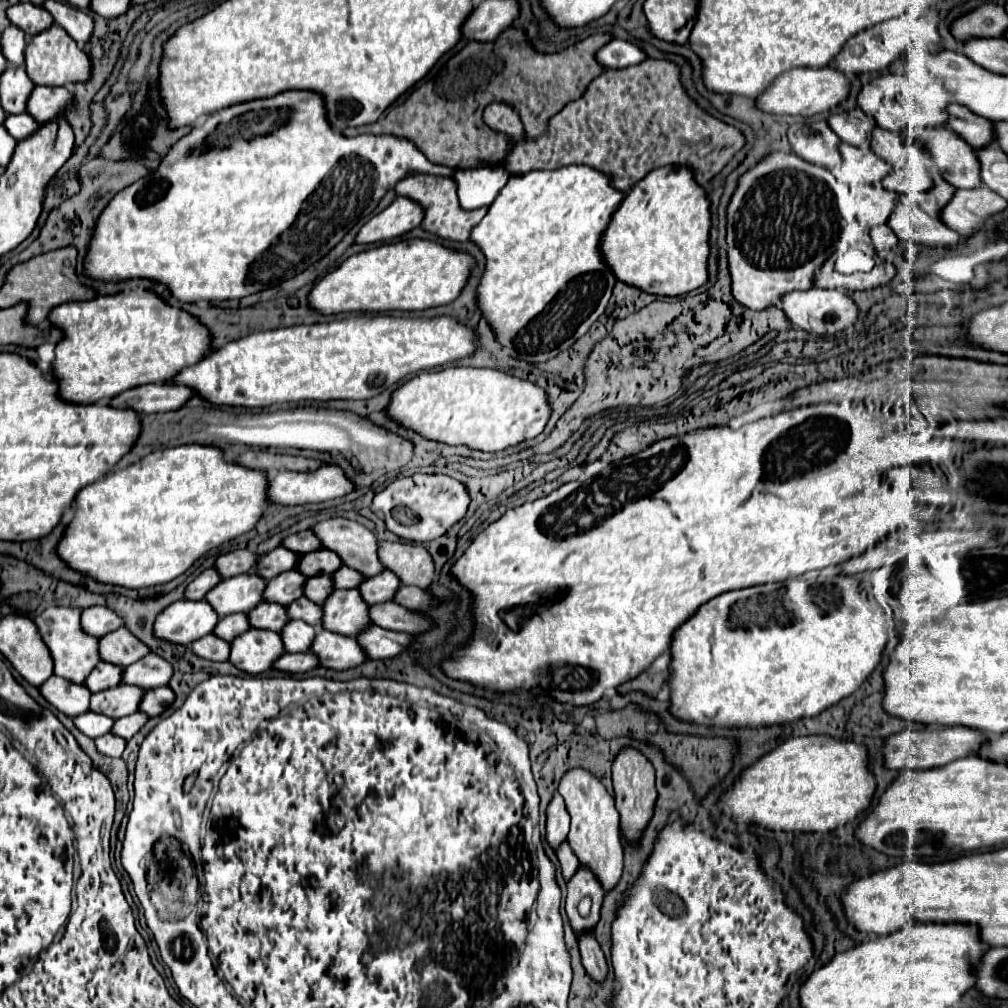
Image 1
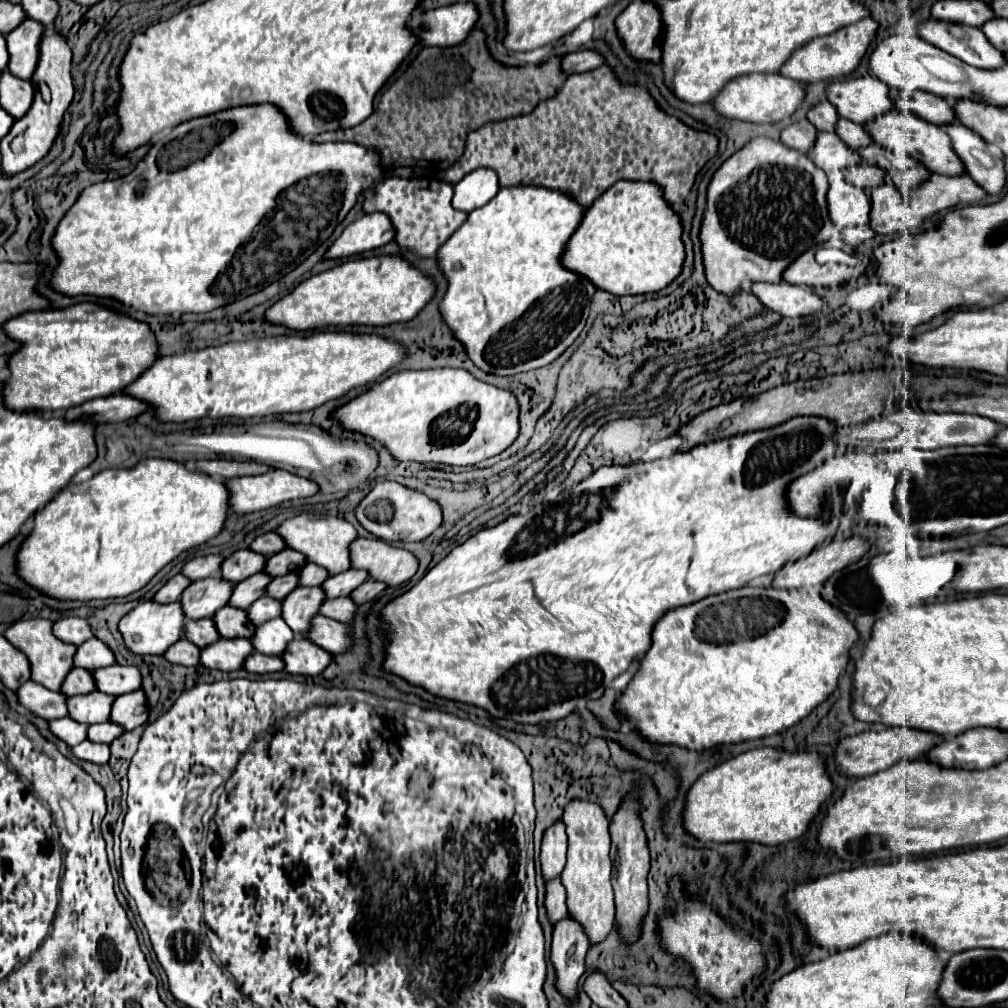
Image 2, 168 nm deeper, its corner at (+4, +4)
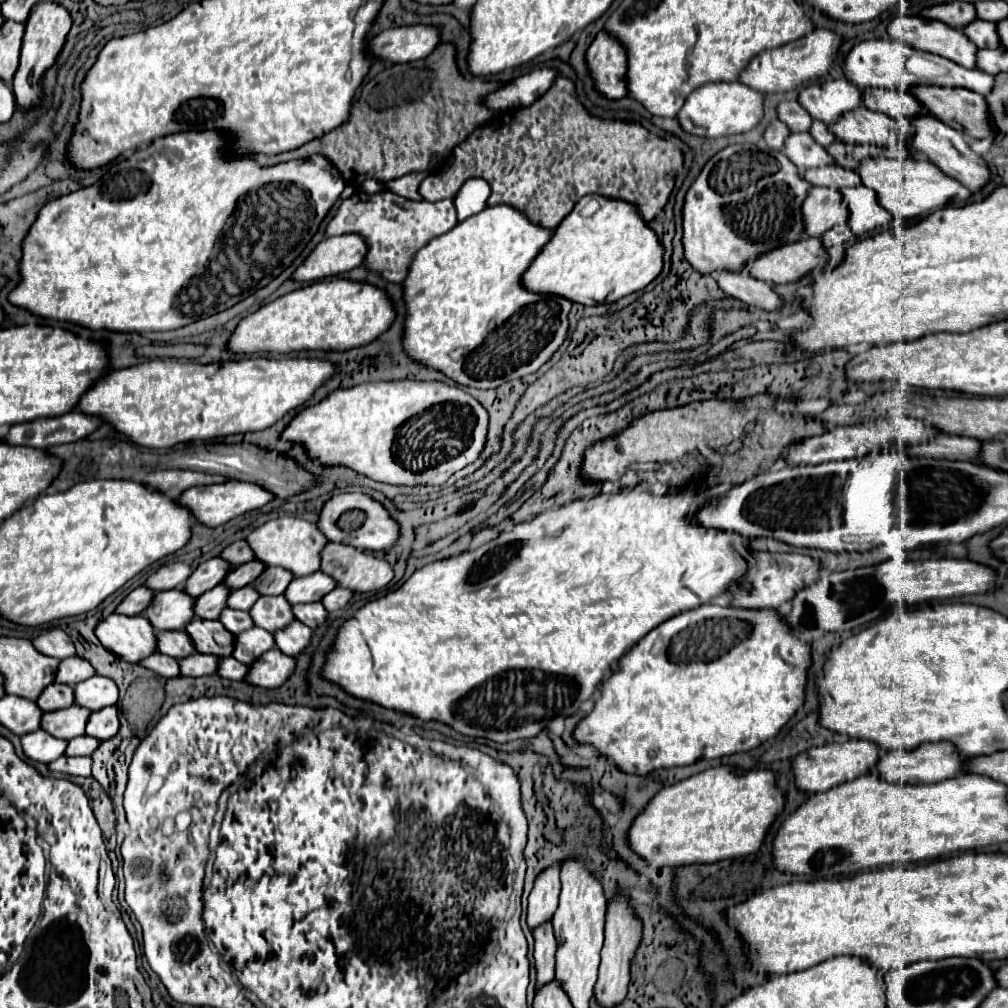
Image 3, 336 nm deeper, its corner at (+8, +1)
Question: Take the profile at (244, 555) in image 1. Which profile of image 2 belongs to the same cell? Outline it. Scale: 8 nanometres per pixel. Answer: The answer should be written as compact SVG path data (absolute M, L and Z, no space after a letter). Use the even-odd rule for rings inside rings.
M218 554L198 556L198 558L192 558L192 560L184 566L182 574L188 576L190 580L220 576L220 562L224 562L224 556L218 556Z

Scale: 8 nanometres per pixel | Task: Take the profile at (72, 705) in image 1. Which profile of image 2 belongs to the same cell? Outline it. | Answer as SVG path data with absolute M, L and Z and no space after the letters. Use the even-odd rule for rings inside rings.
M30 680L24 682L18 688L18 698L20 698L20 704L26 706L26 710L30 710L46 720L68 716L68 708L66 708L68 696L64 696L60 692L44 690L44 686L38 686L36 682L30 682Z

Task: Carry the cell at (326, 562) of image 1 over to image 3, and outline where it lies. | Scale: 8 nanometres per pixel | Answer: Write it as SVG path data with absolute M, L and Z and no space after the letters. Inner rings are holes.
M260 561L244 563L244 565L232 569L232 573L228 573L228 577L224 577L222 585L226 585L228 589L240 589L240 587L246 587L246 585L250 585L262 571L264 571L264 565L262 565Z

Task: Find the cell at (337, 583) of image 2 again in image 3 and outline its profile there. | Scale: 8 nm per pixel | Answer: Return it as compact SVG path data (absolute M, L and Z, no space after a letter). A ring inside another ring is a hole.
M316 571L316 573L310 573L308 577L296 577L294 581L290 581L288 589L284 591L284 597L290 605L316 603L316 601L322 601L322 597L330 593L334 587L336 587L336 581L332 577L328 577L322 571Z

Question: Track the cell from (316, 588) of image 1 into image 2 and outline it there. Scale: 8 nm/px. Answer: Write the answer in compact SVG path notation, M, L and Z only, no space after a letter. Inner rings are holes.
M296 572L294 574L286 574L286 576L280 576L280 578L274 578L268 584L268 596L274 596L274 598L280 600L280 598L286 598L296 588L298 588Z

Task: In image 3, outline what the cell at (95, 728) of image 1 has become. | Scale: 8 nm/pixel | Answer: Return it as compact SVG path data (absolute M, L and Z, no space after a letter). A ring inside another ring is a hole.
M38 729L34 733L28 733L28 735L22 737L24 755L28 759L36 761L36 763L52 763L52 761L56 761L64 753L66 745L68 745L66 741L50 737L42 729Z

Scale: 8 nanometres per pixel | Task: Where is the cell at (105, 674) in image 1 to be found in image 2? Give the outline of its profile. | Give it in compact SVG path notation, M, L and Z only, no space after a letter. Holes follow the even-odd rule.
M72 668L60 690L66 696L88 694L88 692L94 692L96 690L96 682L92 682L92 672L84 670L84 668Z

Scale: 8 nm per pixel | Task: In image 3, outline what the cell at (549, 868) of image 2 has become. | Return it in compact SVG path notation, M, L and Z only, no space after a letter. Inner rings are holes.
M550 867L542 871L534 883L534 889L528 897L528 917L526 923L530 931L538 925L544 925L552 919L554 911L558 909L558 895L560 895L560 867Z

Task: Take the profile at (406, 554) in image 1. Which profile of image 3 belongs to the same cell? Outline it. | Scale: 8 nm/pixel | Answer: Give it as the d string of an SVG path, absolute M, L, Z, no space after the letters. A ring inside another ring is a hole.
M342 543L324 545L324 553L320 553L320 571L330 575L338 587L354 593L380 591L394 577L392 567L384 559Z

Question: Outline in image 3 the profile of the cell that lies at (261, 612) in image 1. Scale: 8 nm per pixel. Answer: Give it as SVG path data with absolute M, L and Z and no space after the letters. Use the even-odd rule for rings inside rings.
M194 617L188 625L186 625L186 633L188 637L192 637L192 643L196 645L196 651L200 653L208 653L208 655L216 655L216 657L228 657L232 655L232 645L228 647L220 647L214 641L214 633L222 631L222 623L220 621L208 621L208 619L198 619Z

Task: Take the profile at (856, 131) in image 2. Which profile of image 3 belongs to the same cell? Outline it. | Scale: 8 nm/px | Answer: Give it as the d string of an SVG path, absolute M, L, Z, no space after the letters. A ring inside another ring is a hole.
M812 121L812 129L810 129L808 133L810 133L812 139L814 139L816 143L820 143L822 147L828 147L828 145L832 145L832 143L836 141L836 137L828 131L828 125L824 125L822 121Z

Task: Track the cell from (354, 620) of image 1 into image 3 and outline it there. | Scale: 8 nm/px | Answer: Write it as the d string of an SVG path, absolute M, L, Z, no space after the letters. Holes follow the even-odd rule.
M276 595L276 597L260 597L252 609L250 609L250 617L254 621L256 627L262 627L270 633L276 633L284 627L288 627L294 621L292 615L292 607L290 603L284 599L284 595Z

